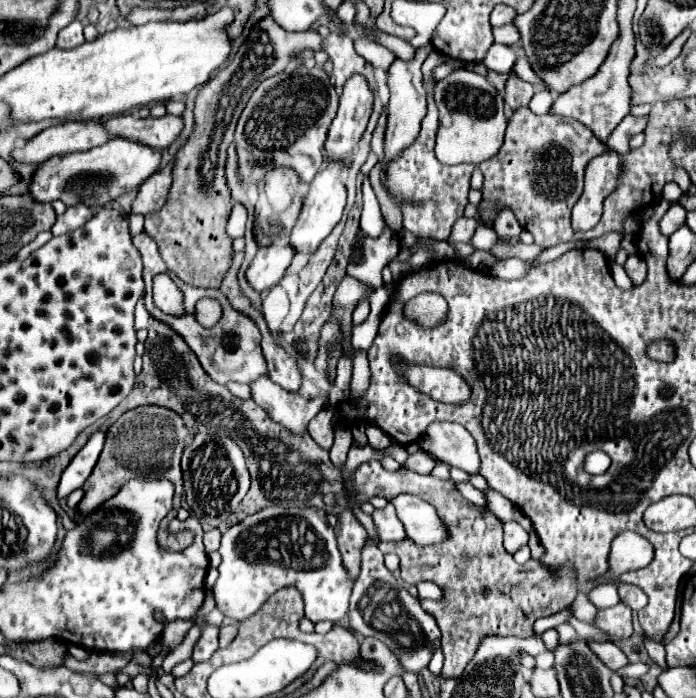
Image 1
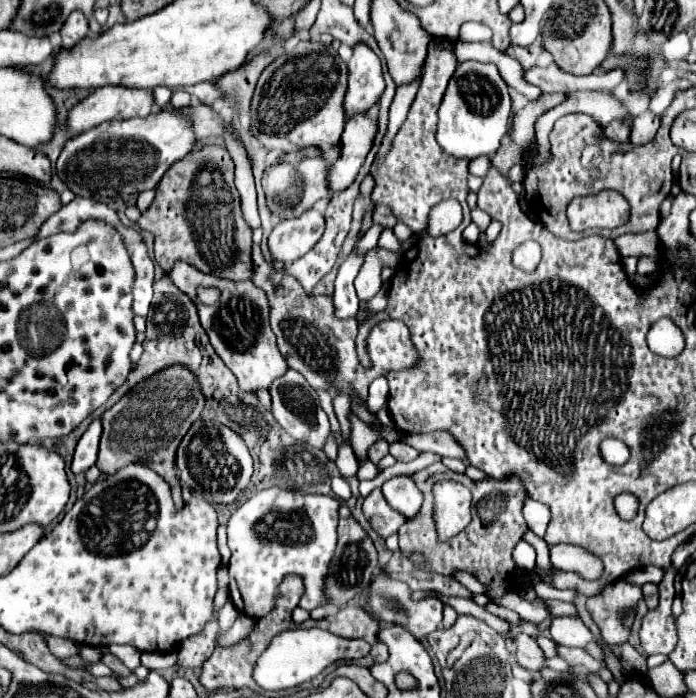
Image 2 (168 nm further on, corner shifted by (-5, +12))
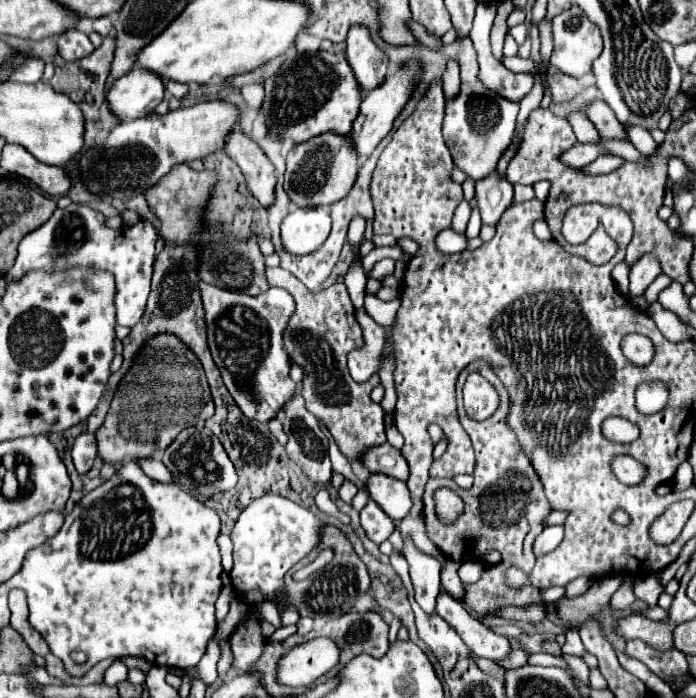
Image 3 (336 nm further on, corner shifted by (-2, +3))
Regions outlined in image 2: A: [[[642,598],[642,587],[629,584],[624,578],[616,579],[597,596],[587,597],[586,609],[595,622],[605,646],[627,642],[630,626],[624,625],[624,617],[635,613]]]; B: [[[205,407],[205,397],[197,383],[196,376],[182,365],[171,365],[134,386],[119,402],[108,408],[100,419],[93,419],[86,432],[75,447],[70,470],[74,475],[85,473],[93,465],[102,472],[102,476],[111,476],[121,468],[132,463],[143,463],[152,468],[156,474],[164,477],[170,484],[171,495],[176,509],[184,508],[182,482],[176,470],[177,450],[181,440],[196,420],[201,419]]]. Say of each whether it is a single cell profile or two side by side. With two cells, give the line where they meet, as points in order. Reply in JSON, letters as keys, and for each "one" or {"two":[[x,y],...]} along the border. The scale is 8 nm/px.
{"A":"one","B":{"two":[[100,418],[102,432],[97,450],[96,464]]}}

